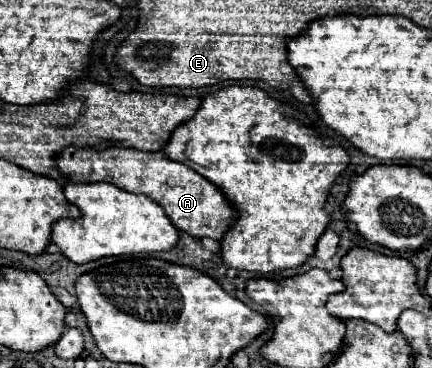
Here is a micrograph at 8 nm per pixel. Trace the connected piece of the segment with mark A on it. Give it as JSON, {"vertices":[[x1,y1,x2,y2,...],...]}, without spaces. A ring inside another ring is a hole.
{"vertices":[[65,147,59,155,55,155,55,165,59,173,73,183,107,181,129,193,143,193,155,199,163,207,171,223,179,231,189,233,191,237,211,237,219,241,227,231,231,219,237,217,231,203,227,203,225,195,221,195,221,191,213,183,209,183,193,169,187,169,177,161,167,159,161,151,143,153,127,147,109,147,97,151,97,161,95,161,95,149]]}

